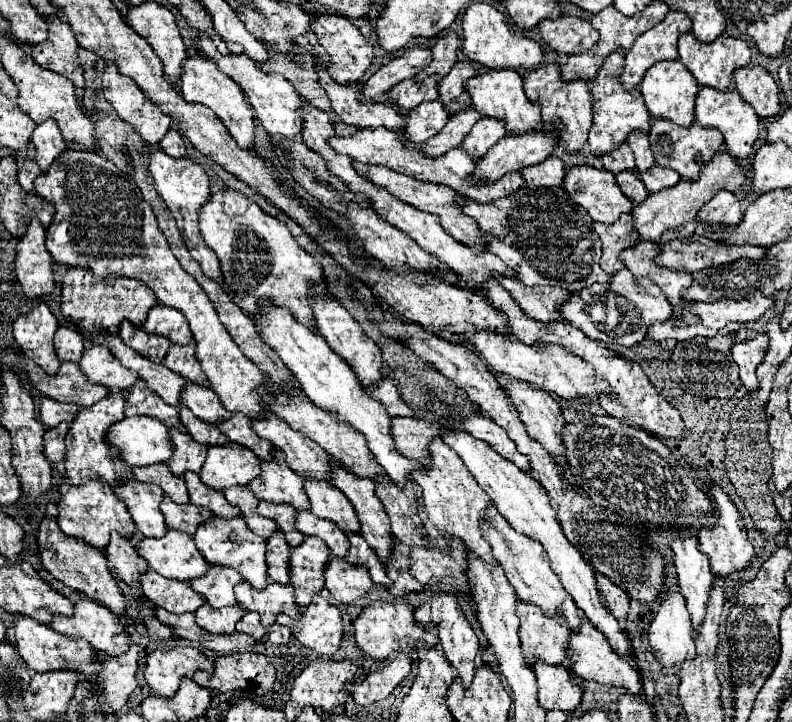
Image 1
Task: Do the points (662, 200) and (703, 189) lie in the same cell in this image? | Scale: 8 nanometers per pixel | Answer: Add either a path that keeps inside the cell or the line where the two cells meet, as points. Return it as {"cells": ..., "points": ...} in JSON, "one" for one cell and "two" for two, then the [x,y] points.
{"cells":"one","points":[[683,202]]}

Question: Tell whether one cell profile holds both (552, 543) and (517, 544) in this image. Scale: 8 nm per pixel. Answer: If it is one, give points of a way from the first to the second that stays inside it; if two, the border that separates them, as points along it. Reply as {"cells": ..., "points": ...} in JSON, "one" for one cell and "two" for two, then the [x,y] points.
{"cells":"two","points":[[506,519],[506,522],[517,533],[527,535],[532,540],[541,543],[549,556],[553,571],[556,571]]}

